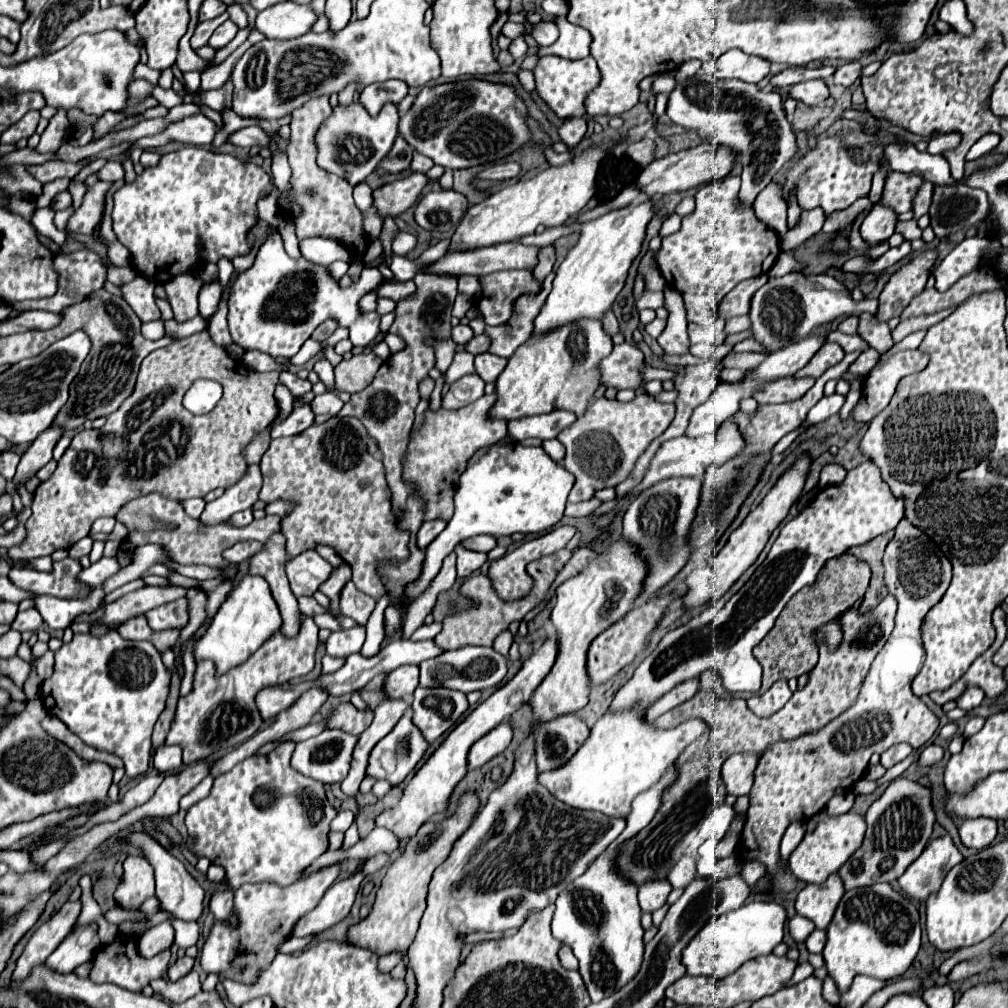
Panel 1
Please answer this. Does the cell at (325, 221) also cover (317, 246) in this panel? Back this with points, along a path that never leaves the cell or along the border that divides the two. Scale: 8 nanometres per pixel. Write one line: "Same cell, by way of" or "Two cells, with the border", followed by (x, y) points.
Two cells, with the border (300, 240), (324, 236), (348, 247), (353, 252), (353, 256)

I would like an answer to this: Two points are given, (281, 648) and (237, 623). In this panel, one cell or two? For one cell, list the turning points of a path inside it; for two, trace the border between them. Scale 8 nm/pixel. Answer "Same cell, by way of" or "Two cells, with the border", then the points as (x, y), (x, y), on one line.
Two cells, with the border (196, 660), (213, 661), (217, 674), (223, 675), (232, 667), (237, 667), (244, 663), (252, 653), (255, 653), (269, 639), (269, 636), (281, 630)

